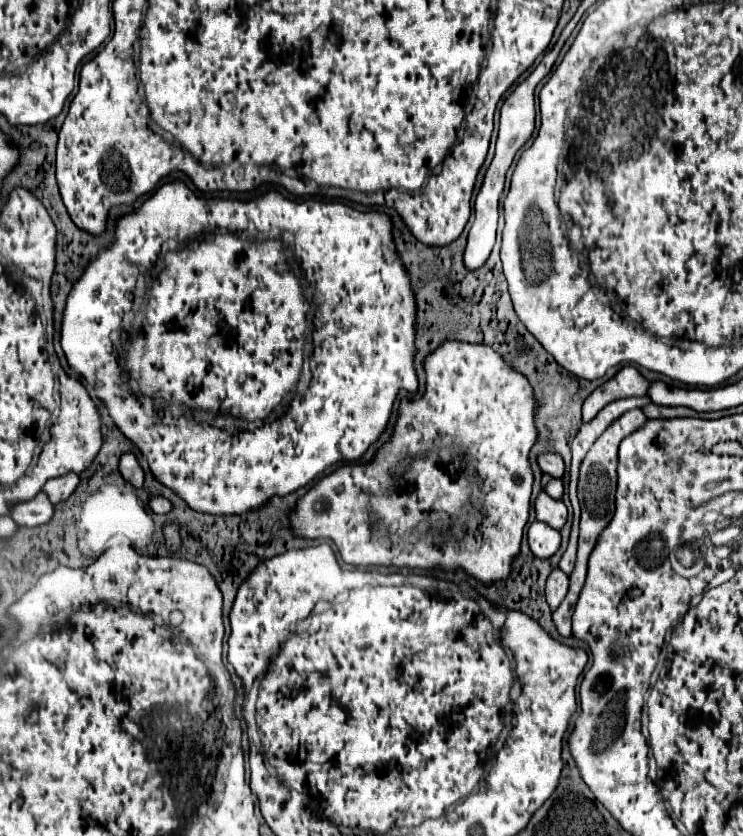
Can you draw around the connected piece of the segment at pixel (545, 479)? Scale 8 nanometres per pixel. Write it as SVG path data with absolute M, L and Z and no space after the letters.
M542 474L542 490L558 500L562 496L562 492L564 492L564 486L562 486L560 478L554 478L550 474Z

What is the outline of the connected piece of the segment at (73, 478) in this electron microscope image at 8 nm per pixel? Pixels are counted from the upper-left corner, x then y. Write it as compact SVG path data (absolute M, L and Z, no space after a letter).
M66 474L64 478L52 478L46 482L42 492L50 498L52 504L58 504L66 500L78 486L78 476L76 474Z

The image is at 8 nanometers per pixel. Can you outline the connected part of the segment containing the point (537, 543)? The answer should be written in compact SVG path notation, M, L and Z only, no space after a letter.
M532 522L528 528L528 546L534 556L550 558L560 546L560 532L546 522Z

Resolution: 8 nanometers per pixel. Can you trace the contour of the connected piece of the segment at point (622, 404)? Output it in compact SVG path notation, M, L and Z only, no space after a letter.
M624 398L624 400L616 400L612 402L612 406L604 406L604 410L600 410L600 414L596 414L596 418L592 418L590 422L584 422L572 442L572 466L570 466L570 476L572 480L578 476L578 466L584 458L584 454L588 452L588 448L592 446L592 442L596 442L596 438L614 422L614 418L618 418L620 414L624 414L626 410L632 408L642 408L644 404L648 404L650 398Z

